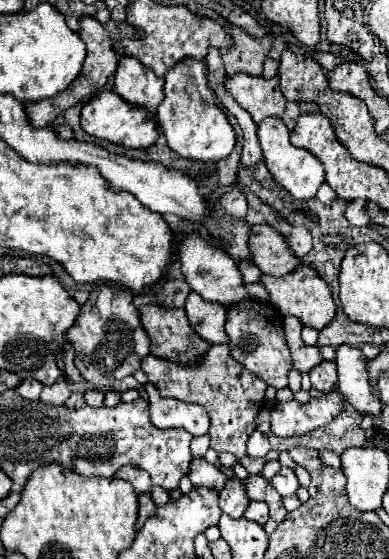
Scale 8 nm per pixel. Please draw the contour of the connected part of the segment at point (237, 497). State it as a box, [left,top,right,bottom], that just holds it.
[219,478,249,518]

